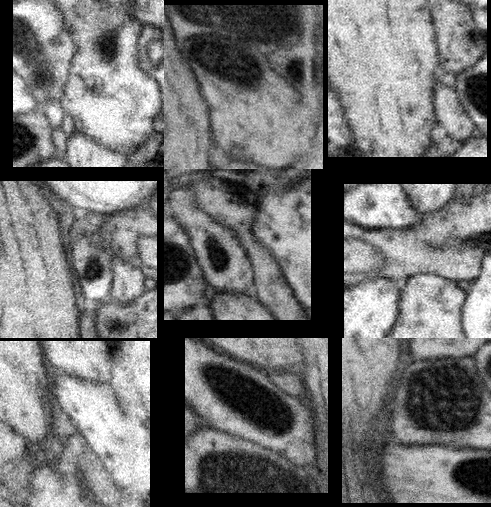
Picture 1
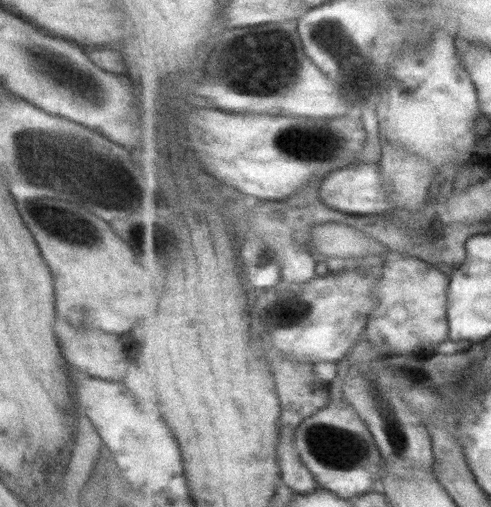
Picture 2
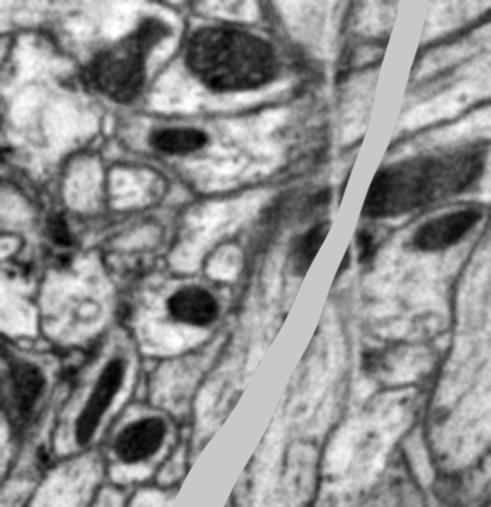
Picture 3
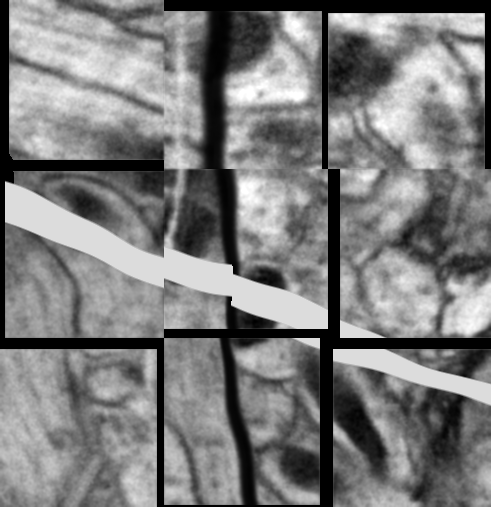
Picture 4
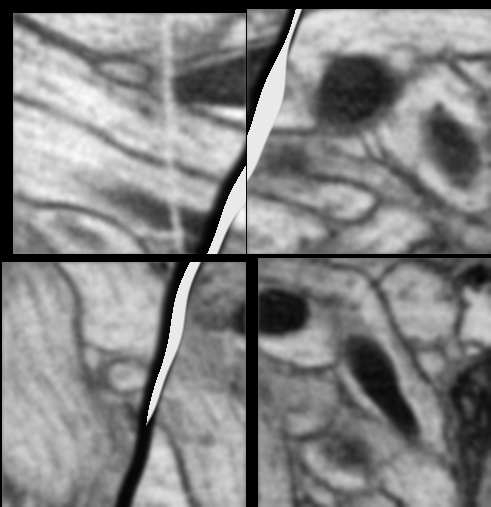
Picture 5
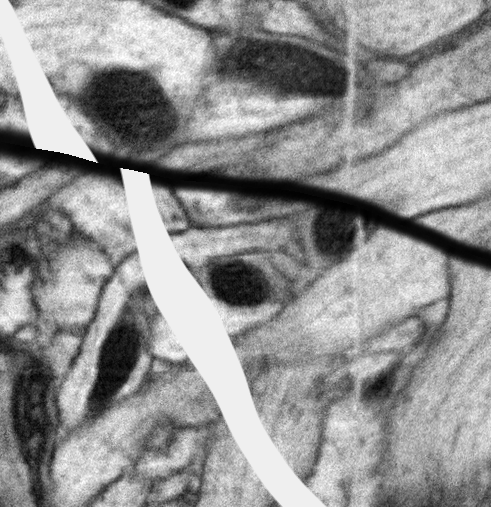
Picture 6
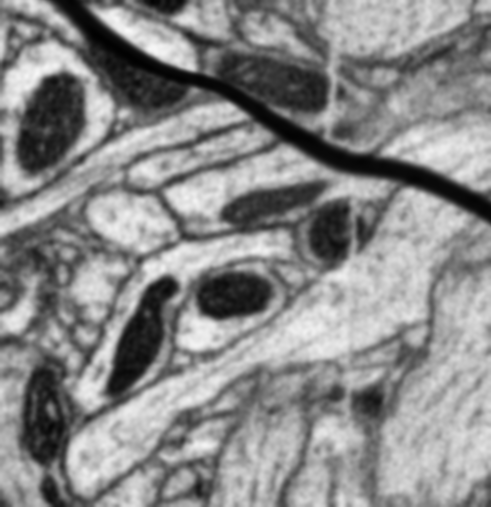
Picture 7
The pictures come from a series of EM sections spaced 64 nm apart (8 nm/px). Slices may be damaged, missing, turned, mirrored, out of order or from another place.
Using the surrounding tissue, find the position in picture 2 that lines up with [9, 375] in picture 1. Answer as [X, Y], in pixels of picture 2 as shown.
[23, 373]

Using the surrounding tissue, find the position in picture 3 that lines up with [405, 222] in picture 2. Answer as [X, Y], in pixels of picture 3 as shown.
[81, 220]

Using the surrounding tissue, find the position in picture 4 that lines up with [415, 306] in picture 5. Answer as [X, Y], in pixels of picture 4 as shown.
[396, 297]

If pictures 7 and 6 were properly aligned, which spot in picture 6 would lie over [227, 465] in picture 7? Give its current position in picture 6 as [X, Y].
[213, 472]

